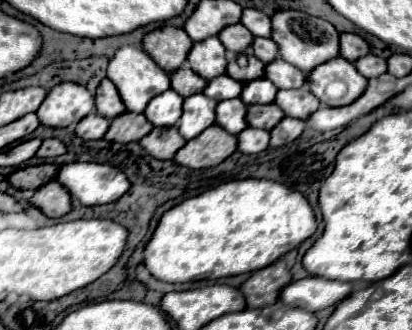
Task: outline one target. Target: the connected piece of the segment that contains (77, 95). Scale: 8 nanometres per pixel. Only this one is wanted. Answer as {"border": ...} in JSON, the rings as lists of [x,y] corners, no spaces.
{"border":[[[57,84],[49,90],[37,116],[45,126],[63,128],[79,122],[93,110],[93,106],[93,94],[87,92],[87,88],[79,88],[79,84]]]}

